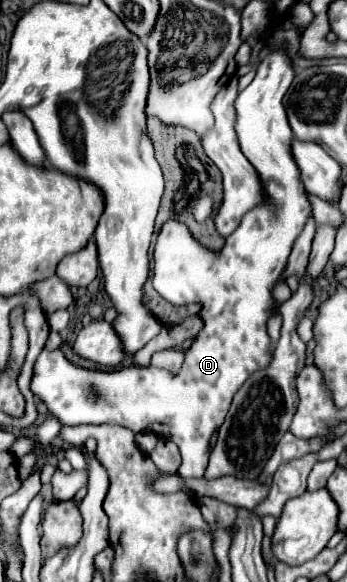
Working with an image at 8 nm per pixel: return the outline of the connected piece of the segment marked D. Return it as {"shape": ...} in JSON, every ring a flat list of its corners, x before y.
{"shape":[[273,49,269,57,261,61,257,67,255,79,239,93,235,101,237,109,237,121,235,131,239,135,239,145,243,155,251,161,255,167,263,201,247,211,239,223,239,227,225,239,223,249,213,251,199,241,193,239,193,235,187,231,187,225,169,219,163,223,157,241,155,241,155,253,153,253,153,287,159,291,161,297,165,297,169,303,199,303,201,311,199,317,203,319,203,329,191,343,187,351,183,351,185,359,177,373,161,367,139,367,129,365,123,369,111,369,111,371,87,371,79,365,73,365,63,349,43,349,41,355,35,361,35,371,31,377,31,391,35,399,43,401,53,417,59,419,65,427,75,425,103,425,103,423,115,423,121,427,131,429,133,433,139,431,151,431,161,439,173,441,183,457,183,463,179,467,181,477,203,477,209,455,211,455,211,437,213,433,223,425,223,419,231,407,233,395,243,387,243,383,259,369,265,369,271,365,273,357,273,345,271,337,267,335,267,321,275,315,279,303,273,299,273,287,281,281,287,259,293,251,295,239,301,235,305,223,309,217,313,217,311,201,307,197,307,189,301,181,299,167,291,155,291,143,293,143,293,131,287,119,287,111,283,105,283,97,293,81,293,67,289,57,283,51]]}

